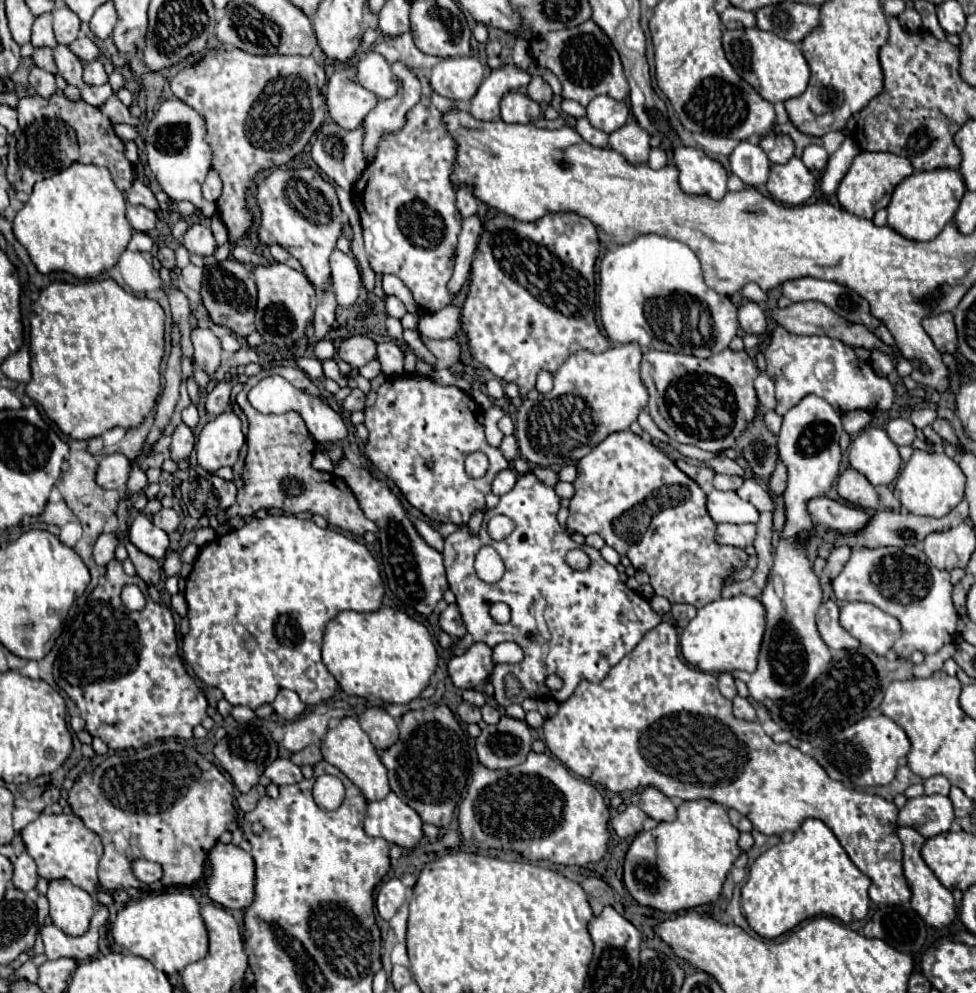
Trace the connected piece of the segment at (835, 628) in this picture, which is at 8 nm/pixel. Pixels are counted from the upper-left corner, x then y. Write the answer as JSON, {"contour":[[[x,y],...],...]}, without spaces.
{"contour":[[[827,601],[819,607],[817,629],[829,649],[857,649],[859,647],[859,641],[851,637],[839,625],[839,607],[835,605],[835,601]]]}

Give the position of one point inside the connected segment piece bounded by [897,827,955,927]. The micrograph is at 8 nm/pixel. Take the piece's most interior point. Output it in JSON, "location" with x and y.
{"location":[930,898]}

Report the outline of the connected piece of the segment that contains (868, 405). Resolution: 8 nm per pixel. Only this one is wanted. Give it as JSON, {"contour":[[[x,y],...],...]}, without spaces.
{"contour":[[[775,325],[775,329],[769,333],[769,345],[763,351],[765,355],[765,363],[767,363],[767,375],[773,379],[775,383],[775,395],[777,395],[777,413],[785,415],[795,403],[799,403],[805,395],[815,393],[817,397],[823,397],[827,403],[831,403],[835,407],[837,413],[847,413],[853,409],[861,409],[861,411],[889,411],[893,405],[893,387],[885,377],[875,375],[875,371],[871,369],[871,365],[867,361],[861,361],[855,351],[843,343],[839,343],[837,339],[831,337],[817,337],[817,335],[795,335],[789,333],[783,325]]]}

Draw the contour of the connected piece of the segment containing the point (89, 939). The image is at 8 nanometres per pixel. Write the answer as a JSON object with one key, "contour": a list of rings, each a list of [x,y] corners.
{"contour":[[[100,905],[94,914],[89,931],[85,935],[79,935],[79,937],[65,935],[55,925],[43,925],[41,927],[41,939],[45,945],[47,959],[71,957],[75,961],[81,961],[81,959],[93,957],[99,950],[99,927],[106,923],[109,911],[106,906]]]}

